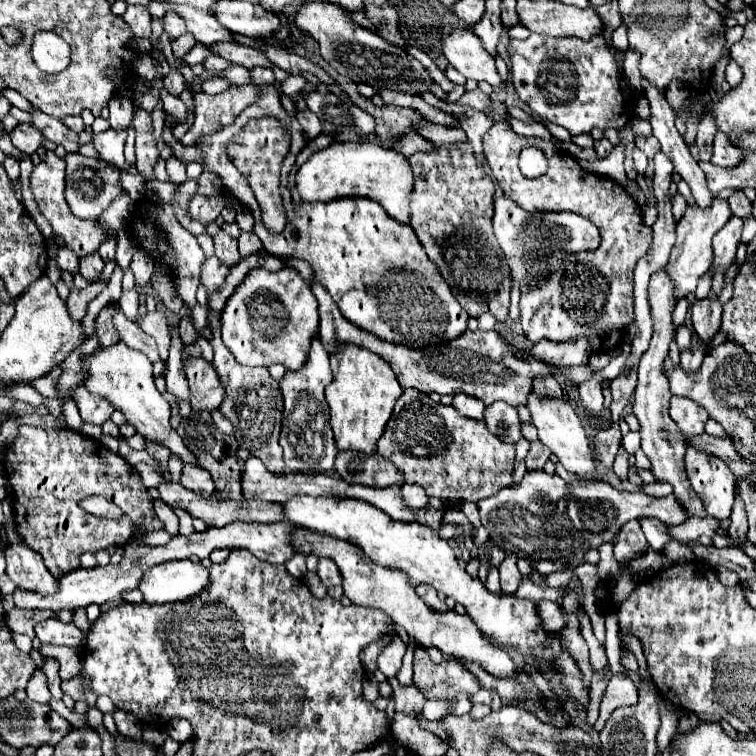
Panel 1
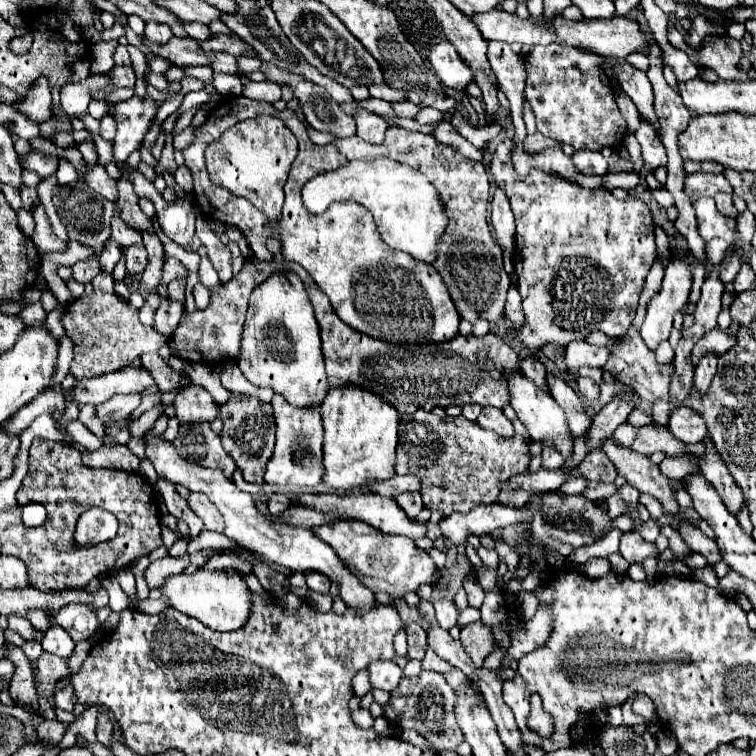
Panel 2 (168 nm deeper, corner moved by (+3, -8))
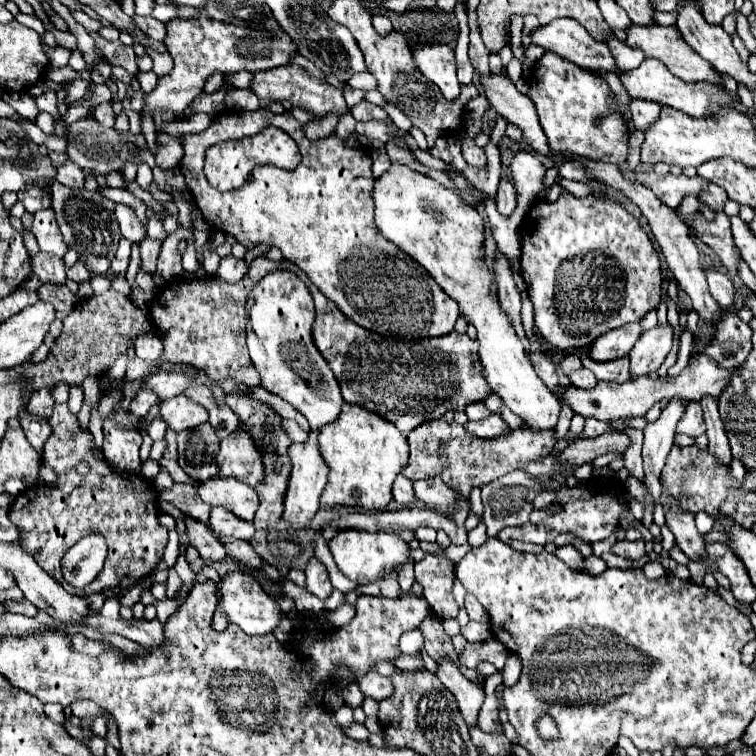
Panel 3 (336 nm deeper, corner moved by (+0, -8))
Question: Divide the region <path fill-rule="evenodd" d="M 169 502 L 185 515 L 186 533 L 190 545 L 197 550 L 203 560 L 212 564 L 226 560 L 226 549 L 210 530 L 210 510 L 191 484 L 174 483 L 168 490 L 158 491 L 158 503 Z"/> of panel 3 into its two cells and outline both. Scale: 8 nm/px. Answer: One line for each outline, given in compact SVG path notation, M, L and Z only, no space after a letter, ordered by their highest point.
M174 483L168 490L158 491L158 503L160 502L169 502L179 510L181 515L194 518L210 529L208 519L210 519L211 506L203 502L196 487L191 484Z
M186 517L185 522L190 545L203 560L209 560L212 564L226 560L226 549L219 539L215 538L213 531L194 518Z

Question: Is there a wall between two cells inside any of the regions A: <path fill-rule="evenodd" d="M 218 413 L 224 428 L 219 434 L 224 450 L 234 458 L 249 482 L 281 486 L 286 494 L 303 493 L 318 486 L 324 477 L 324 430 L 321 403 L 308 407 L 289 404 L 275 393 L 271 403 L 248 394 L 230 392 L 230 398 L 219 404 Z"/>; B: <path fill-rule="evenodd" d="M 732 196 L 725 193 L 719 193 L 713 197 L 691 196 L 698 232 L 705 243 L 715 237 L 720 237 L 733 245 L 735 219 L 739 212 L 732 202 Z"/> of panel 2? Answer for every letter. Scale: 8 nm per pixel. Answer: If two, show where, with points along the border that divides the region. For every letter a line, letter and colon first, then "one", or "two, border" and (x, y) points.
A: two, border (271, 403), (275, 425), (274, 445), (271, 456), (266, 462), (265, 478)
B: two, border (713, 196), (715, 206), (725, 215), (735, 218)

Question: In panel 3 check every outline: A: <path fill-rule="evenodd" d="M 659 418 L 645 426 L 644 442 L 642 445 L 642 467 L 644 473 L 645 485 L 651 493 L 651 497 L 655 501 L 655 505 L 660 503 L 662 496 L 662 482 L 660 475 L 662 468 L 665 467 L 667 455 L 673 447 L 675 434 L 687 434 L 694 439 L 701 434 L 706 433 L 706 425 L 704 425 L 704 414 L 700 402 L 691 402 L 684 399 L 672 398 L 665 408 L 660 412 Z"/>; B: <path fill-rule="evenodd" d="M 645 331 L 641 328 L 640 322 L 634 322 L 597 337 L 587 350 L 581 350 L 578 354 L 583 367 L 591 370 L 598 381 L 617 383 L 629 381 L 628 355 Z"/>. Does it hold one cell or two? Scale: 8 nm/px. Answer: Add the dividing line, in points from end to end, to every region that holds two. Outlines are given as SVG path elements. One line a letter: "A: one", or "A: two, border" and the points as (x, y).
A: two, border (687, 401), (682, 416), (676, 423), (676, 432)
B: two, border (587, 350), (586, 352), (596, 361), (606, 361), (623, 356), (627, 357)

